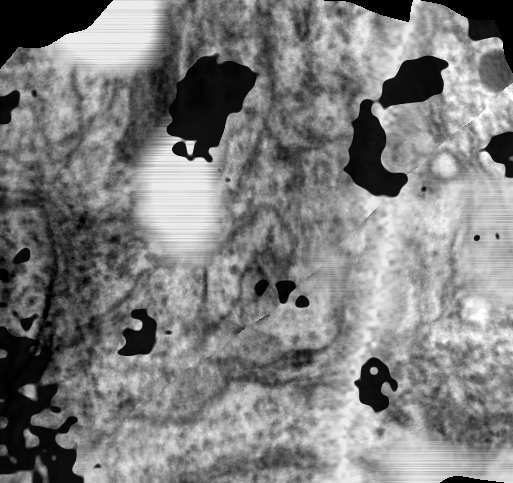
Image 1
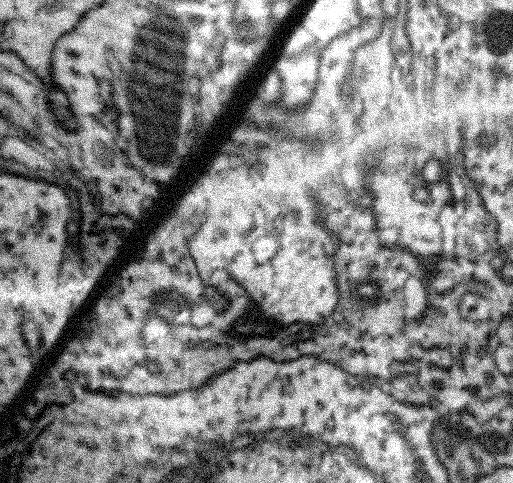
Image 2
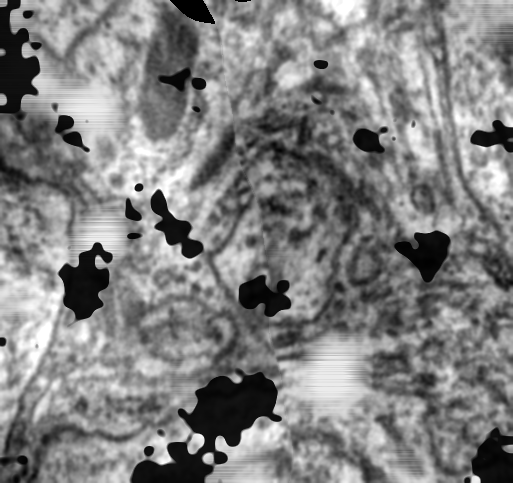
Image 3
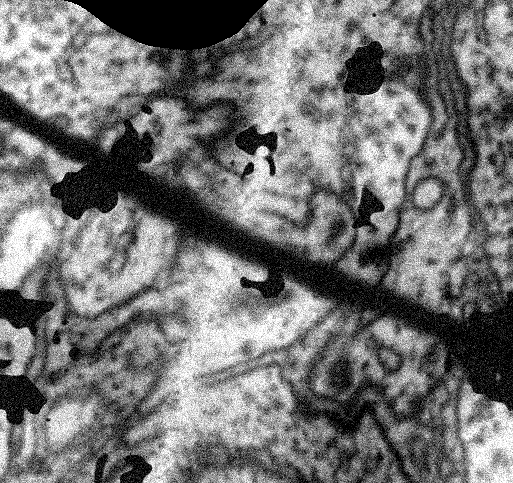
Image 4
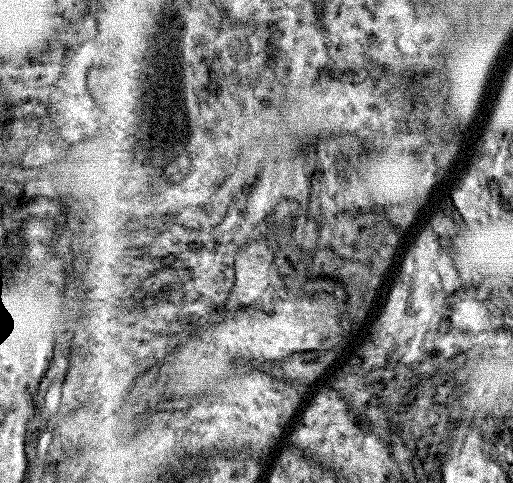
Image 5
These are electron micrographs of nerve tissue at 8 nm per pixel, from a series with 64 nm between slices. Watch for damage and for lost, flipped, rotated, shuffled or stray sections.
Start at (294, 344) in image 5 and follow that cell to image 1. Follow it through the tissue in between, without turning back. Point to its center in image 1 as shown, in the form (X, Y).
(298, 320)

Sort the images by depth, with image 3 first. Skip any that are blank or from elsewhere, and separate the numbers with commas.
3, 2, 1, 5, 4

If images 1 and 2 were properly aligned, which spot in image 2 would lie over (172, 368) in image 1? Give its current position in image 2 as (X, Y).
(199, 336)

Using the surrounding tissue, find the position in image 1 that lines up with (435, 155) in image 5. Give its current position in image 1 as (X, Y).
(414, 144)

